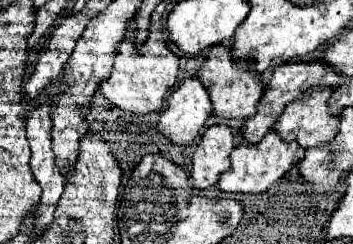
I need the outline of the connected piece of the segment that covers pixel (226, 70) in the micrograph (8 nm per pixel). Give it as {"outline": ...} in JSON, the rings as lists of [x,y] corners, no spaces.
{"outline":[[[219,44],[219,46],[213,46],[207,52],[205,64],[199,70],[199,78],[201,78],[203,86],[205,86],[205,90],[209,92],[215,116],[239,118],[239,120],[245,120],[245,118],[253,116],[255,106],[257,106],[257,102],[261,100],[261,94],[263,94],[263,84],[259,80],[259,74],[249,70],[249,64],[241,66],[241,64],[233,62],[231,50],[227,46]]]}

